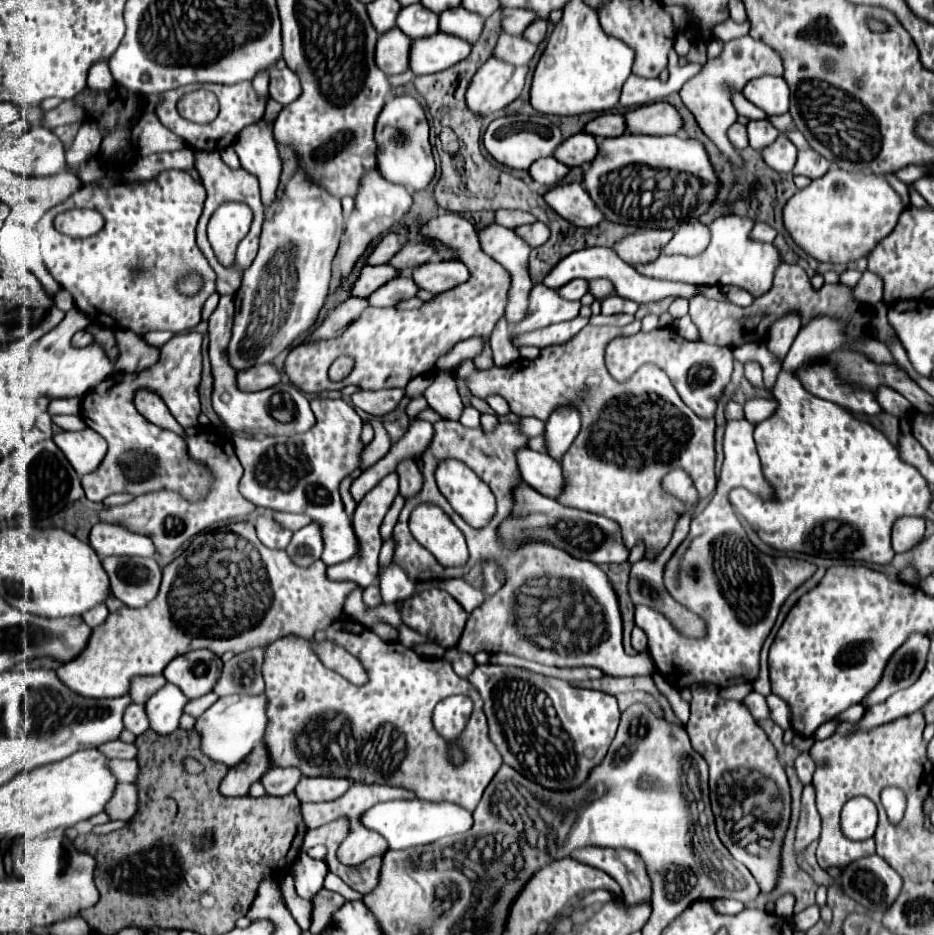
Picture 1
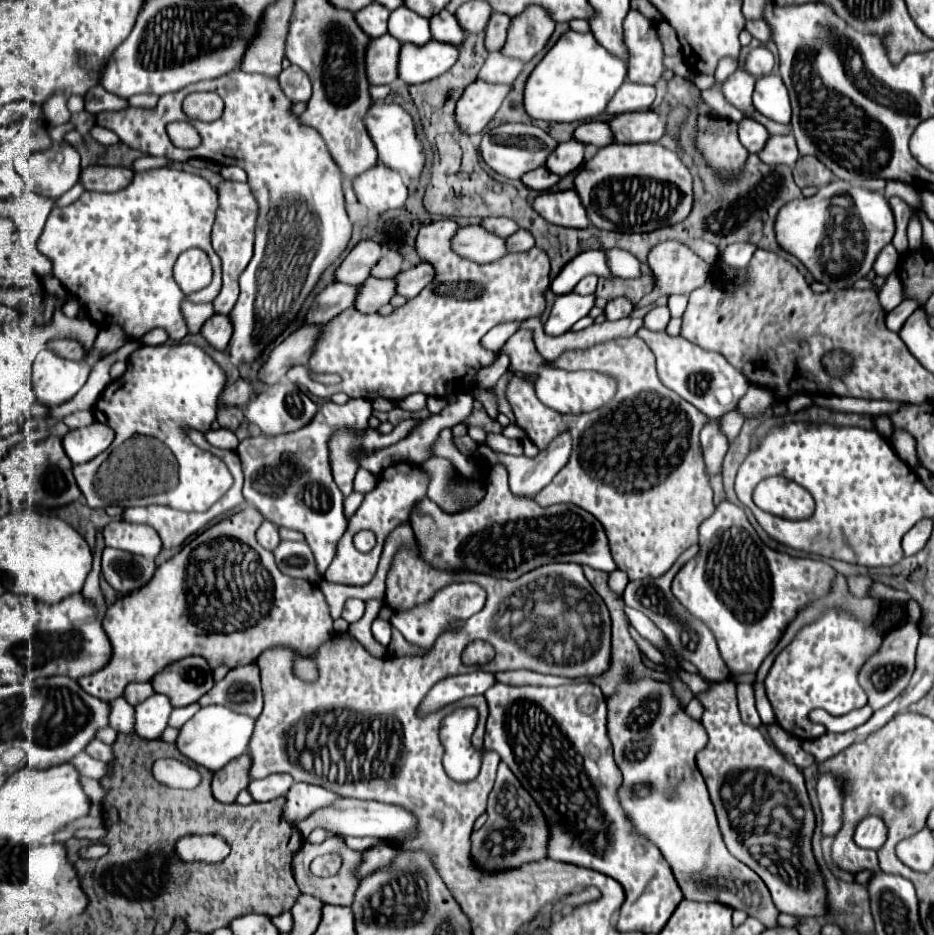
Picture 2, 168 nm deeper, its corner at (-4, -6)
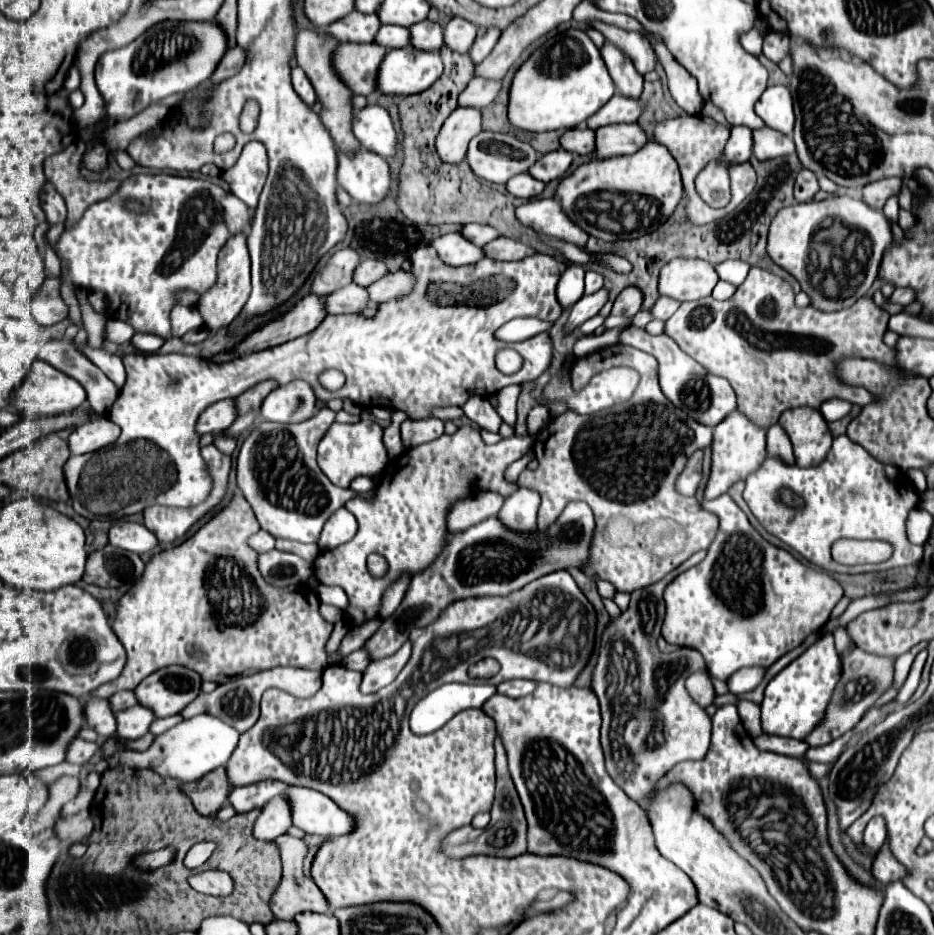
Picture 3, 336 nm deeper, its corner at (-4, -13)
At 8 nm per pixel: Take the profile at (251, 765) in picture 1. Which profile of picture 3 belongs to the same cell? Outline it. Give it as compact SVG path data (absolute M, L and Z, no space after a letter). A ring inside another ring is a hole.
M218 768L196 782L182 784L180 790L192 800L194 808L198 808L198 814L214 816L230 792L226 768Z

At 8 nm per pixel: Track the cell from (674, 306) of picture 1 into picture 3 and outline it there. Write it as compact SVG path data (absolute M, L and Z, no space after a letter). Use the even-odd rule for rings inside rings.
M660 296L660 298L656 300L656 304L652 306L650 314L652 314L656 320L668 320L668 318L678 310L678 306L680 306L678 300L674 300L674 298L670 298L670 296Z

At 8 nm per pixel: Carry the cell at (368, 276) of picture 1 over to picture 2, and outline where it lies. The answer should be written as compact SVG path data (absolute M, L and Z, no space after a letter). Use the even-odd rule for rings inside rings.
M338 281L332 283L318 295L314 307L306 315L306 323L326 323L342 311L354 307L354 299L358 297L360 287L362 285L348 285Z

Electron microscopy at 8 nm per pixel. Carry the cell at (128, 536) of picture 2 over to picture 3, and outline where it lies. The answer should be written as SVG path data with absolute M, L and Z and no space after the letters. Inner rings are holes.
M122 520L112 524L112 528L108 530L108 542L112 546L118 546L136 554L148 552L158 544L154 534L146 530L146 526L138 522L122 522Z

